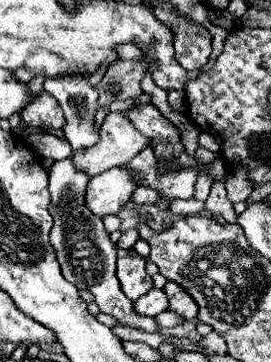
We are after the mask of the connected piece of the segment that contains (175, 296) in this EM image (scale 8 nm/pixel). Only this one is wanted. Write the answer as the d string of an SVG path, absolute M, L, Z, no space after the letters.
M167 281L163 291L169 297L169 309L171 311L177 311L185 319L195 319L197 317L197 311L199 311L197 303L191 299L191 295L187 295L187 291L183 291L183 287L179 287L173 281Z

